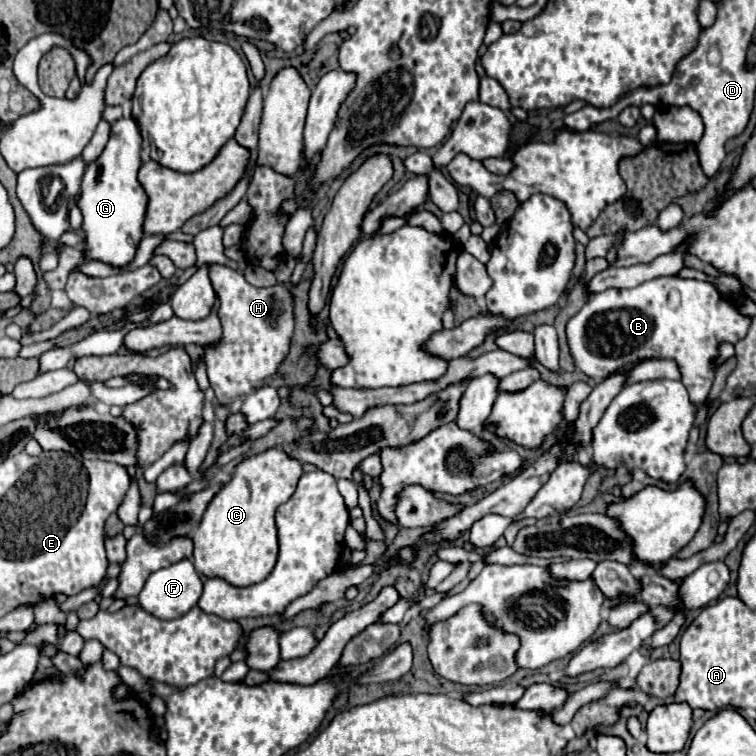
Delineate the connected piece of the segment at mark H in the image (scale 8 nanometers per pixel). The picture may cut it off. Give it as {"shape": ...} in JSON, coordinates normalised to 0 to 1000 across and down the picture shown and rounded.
{"shape":[[[287,349],[276,352],[276,368],[287,389],[287,418],[295,439],[284,455],[269,458],[271,481],[287,532],[306,534],[364,495],[380,474],[390,431],[388,389],[372,373],[356,381],[332,378],[319,360]]]}

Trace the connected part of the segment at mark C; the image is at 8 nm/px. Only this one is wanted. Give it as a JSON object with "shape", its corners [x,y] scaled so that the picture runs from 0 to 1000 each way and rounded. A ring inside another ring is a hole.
{"shape":[[[372,590],[321,606],[311,616],[303,638],[282,656],[255,706],[255,746],[261,757],[274,765],[295,765],[311,775],[332,775],[351,767],[364,749],[369,728],[364,677],[369,667],[388,656],[398,627],[401,614],[388,603],[380,603]]]}

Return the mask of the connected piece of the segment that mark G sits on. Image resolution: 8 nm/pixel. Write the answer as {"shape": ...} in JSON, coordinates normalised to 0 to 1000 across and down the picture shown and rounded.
{"shape":[[[163,156],[147,164],[147,183],[136,204],[115,220],[107,241],[104,275],[110,280],[110,310],[115,339],[120,344],[139,347],[144,352],[160,354],[179,341],[181,325],[189,312],[189,288],[194,278],[194,257],[181,238],[181,225],[187,220],[184,209],[187,177],[176,156]]]}

